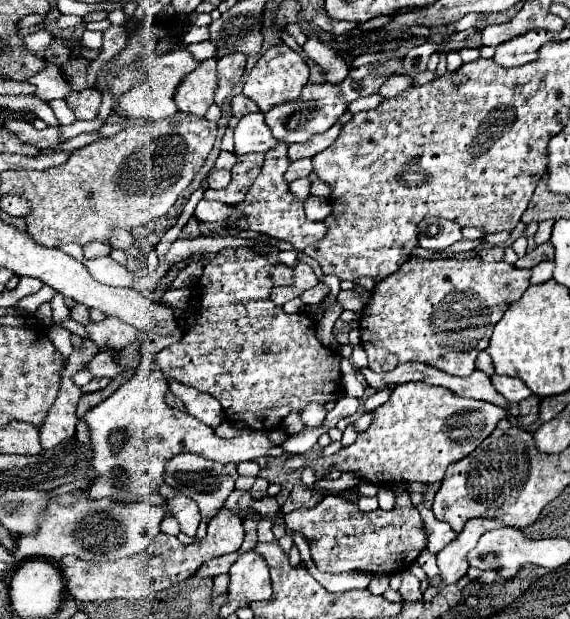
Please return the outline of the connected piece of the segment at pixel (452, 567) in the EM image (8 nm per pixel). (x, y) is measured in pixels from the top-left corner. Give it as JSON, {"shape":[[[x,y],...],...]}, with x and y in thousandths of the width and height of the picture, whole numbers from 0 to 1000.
{"shape":[[[828,837],[818,843],[814,856],[804,863],[804,869],[782,882],[768,895],[768,918],[772,918],[772,943],[761,947],[761,963],[768,963],[782,947],[800,943],[804,934],[811,934],[821,924],[821,908],[818,895],[835,882],[839,869],[870,853],[888,853],[884,843],[856,840],[856,837]]]}

